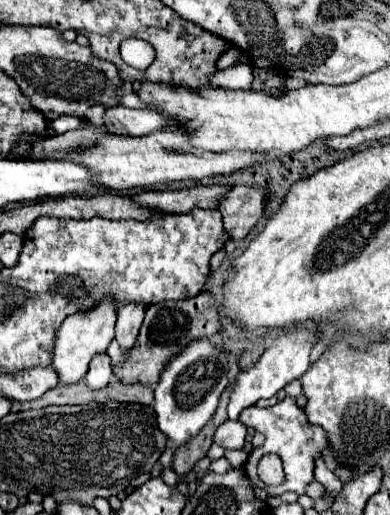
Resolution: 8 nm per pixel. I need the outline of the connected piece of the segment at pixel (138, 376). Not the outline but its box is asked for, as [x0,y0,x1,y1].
[114,291,222,385]

